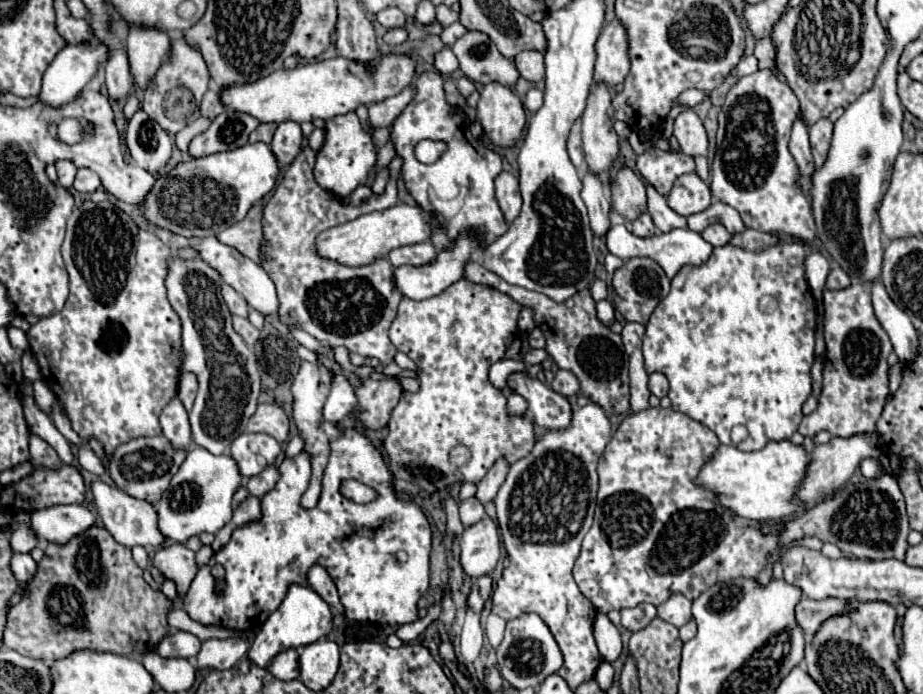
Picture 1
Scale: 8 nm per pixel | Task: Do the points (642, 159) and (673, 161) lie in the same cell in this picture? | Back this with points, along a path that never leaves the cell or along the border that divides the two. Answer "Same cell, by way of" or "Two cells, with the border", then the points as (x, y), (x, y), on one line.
Same cell, by way of (650, 161)

